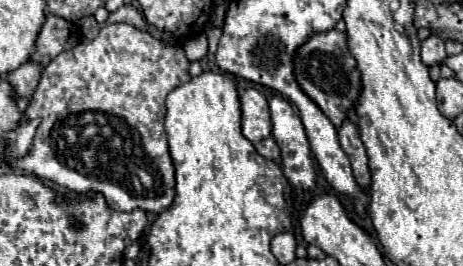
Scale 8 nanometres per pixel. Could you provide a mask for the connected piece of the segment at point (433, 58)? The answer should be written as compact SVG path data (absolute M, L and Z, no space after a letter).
M431 35L427 37L423 43L421 43L421 59L427 67L431 65L441 65L445 59L447 59L447 53L445 53L445 43L443 39Z

